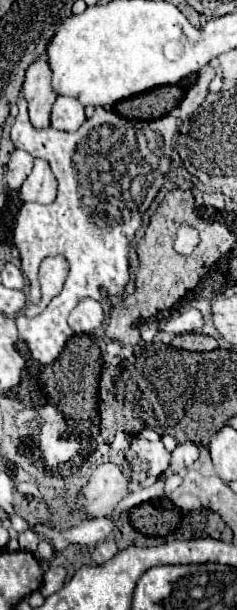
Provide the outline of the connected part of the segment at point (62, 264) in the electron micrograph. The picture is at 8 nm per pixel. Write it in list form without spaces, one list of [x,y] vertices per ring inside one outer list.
[[[48,257],[40,265],[40,287],[42,287],[42,299],[26,309],[26,315],[38,315],[46,309],[46,305],[62,291],[64,279],[68,273],[68,263],[62,257]]]

